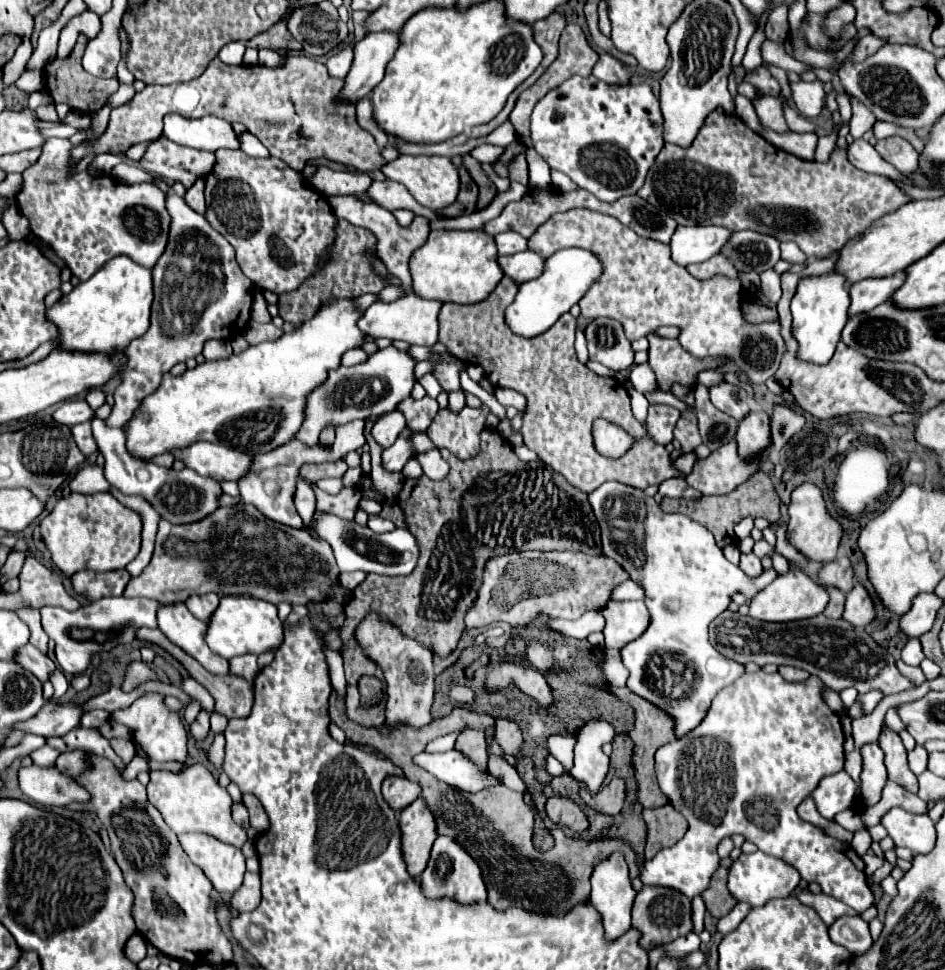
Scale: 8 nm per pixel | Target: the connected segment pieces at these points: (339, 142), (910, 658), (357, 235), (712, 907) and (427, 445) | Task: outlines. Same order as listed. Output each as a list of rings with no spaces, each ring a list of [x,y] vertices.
[[[289,54],[283,68],[227,66],[215,58],[203,76],[197,78],[195,86],[201,94],[195,118],[213,114],[231,124],[245,124],[271,156],[281,158],[295,170],[303,170],[305,162],[311,158],[327,158],[361,172],[371,172],[385,164],[375,138],[357,124],[355,106],[333,102],[343,80],[331,78],[325,64],[309,56]]]
[[[911,638],[911,640],[905,644],[903,652],[901,652],[901,660],[903,660],[905,664],[919,666],[919,662],[921,662],[923,658],[925,658],[925,656],[923,656],[923,650],[921,650],[921,642],[919,642],[917,638]]]
[[[339,220],[337,224],[337,238],[335,238],[335,246],[331,248],[331,262],[319,270],[313,278],[305,280],[295,292],[283,294],[279,296],[279,316],[287,322],[293,324],[301,324],[305,320],[311,320],[311,316],[317,314],[317,310],[327,304],[329,300],[339,300],[339,298],[357,298],[361,294],[367,292],[379,292],[383,290],[383,282],[377,274],[373,274],[371,266],[369,266],[369,256],[371,252],[375,252],[375,236],[371,234],[371,230],[363,230],[357,226],[351,226],[349,222]]]
[[[717,868],[713,872],[711,884],[701,894],[701,898],[703,898],[707,910],[711,912],[713,918],[723,918],[723,916],[727,916],[733,910],[733,906],[737,902],[731,898],[731,894],[727,890],[727,868]]]
[[[416,432],[412,434],[410,439],[414,446],[415,456],[434,448],[433,442],[430,440],[425,432]]]

